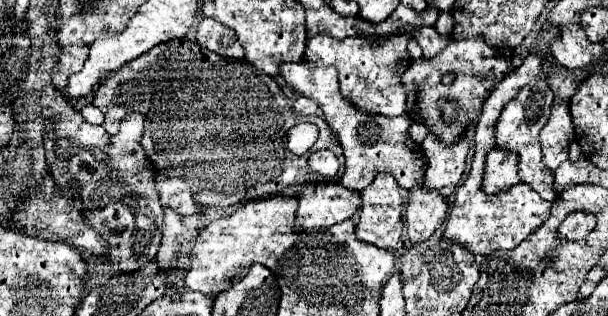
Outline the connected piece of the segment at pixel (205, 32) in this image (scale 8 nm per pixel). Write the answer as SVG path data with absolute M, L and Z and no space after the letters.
M204 17L200 21L196 41L198 41L198 45L204 45L206 49L210 49L218 55L234 57L234 59L244 57L244 49L240 45L240 41L236 39L236 33L230 27L226 27L224 23L214 21L210 17Z

